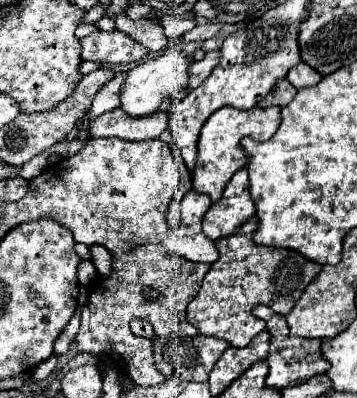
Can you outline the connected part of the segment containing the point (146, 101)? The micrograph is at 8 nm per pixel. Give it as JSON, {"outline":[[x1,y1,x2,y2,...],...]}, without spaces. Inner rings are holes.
{"outline":[[168,46,160,56,140,62,136,68,128,72,126,84,120,92,120,102,122,102,120,108,124,108,124,112,130,116,146,116,156,112,166,96,180,92,188,86,188,68,190,60,178,46]]}

